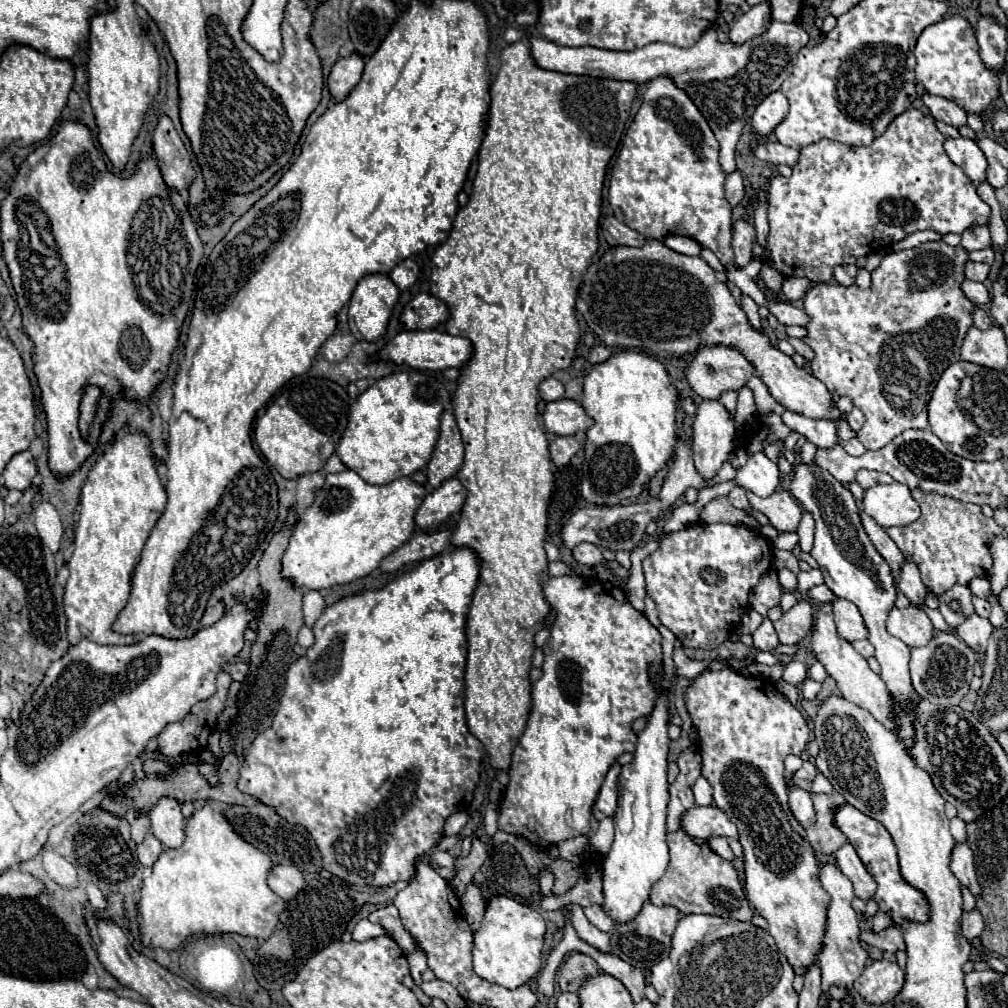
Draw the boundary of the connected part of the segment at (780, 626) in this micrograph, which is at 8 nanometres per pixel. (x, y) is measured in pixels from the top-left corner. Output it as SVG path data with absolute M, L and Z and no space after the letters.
M806 601L794 605L788 613L784 613L776 623L774 629L778 633L780 643L796 645L800 643L812 629L812 607Z

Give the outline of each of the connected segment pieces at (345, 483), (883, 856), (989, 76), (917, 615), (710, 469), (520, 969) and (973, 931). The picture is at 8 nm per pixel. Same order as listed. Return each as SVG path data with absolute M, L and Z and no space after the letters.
M350 469L326 475L326 483L316 493L314 503L294 525L282 557L282 577L296 589L320 591L370 575L386 555L412 537L416 531L414 515L424 495L426 489L410 477L376 487Z
M844 805L844 807L836 809L836 825L842 829L842 833L846 835L846 839L854 845L854 849L856 849L858 857L862 859L862 863L866 865L868 873L878 883L878 889L876 889L876 893L872 897L878 903L878 911L890 913L892 925L898 925L898 927L904 921L910 921L910 923L928 923L930 921L928 899L926 899L926 895L922 891L918 891L916 887L908 885L902 879L898 857L896 857L896 849L894 849L890 833L878 821L874 821L868 815L860 813L852 805Z
M946 17L942 21L926 27L922 31L922 35L918 37L918 43L914 47L914 55L916 55L916 81L922 83L928 93L952 99L968 113L982 115L986 109L990 109L992 101L1000 95L1000 91L998 91L998 75L984 67L984 63L980 59L980 53L978 53L978 43L976 43L974 29L964 17Z
M894 607L888 615L888 633L902 639L908 647L922 647L932 639L934 625L920 607Z
M702 401L698 405L698 415L694 421L694 465L700 475L704 477L714 477L716 471L722 467L724 461L728 461L728 455L734 449L734 439L736 439L736 427L734 427L734 417L730 411L720 403L720 401Z
M506 895L492 897L480 929L474 933L474 973L490 983L506 989L526 985L542 965L542 943L544 943L544 919L536 909L530 909L516 899Z
M974 909L972 913L964 913L964 915L962 915L962 935L964 935L968 941L980 937L982 929L984 929L984 921L982 921L982 915L980 915L976 909Z

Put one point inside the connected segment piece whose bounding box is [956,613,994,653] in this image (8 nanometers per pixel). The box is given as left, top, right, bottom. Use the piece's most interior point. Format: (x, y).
(975, 630)

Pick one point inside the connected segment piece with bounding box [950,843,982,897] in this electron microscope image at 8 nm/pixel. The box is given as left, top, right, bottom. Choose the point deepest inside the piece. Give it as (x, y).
(962, 865)

